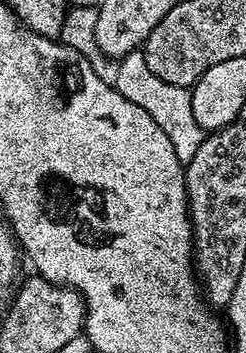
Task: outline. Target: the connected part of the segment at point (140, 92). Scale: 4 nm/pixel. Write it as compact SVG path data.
M141 49L133 50L128 56L117 59L116 82L113 87L124 96L124 100L132 100L132 104L137 104L160 124L160 129L172 140L172 148L176 156L183 164L192 160L196 156L196 148L200 148L204 137L204 131L200 124L196 124L196 116L192 116L192 96L190 90L184 86L168 84L168 80L160 80L152 68L144 61L144 54Z

